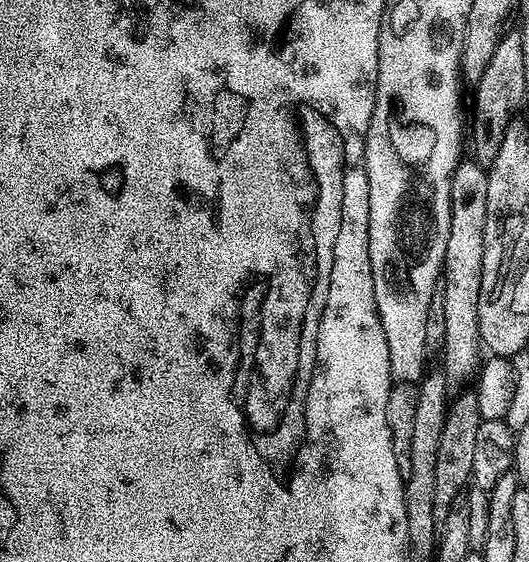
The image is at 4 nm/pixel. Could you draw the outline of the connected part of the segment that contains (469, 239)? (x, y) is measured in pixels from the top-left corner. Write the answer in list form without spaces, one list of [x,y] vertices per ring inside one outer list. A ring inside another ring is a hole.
[[[473,158],[463,159],[450,175],[450,225],[448,250],[444,250],[442,275],[445,278],[445,333],[440,355],[451,381],[462,380],[479,367],[480,282],[484,270],[484,226],[488,210],[488,172]]]

